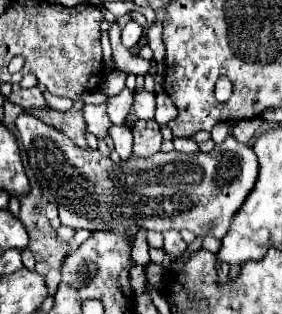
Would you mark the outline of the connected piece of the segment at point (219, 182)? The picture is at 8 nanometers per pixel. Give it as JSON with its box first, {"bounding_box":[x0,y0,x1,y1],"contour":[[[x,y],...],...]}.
{"bounding_box":[16,113,260,239],"contour":[[[20,113],[16,119],[16,127],[22,137],[22,145],[28,155],[28,163],[38,179],[42,193],[48,197],[50,203],[58,207],[62,225],[70,225],[74,229],[88,229],[88,231],[122,231],[122,229],[152,229],[152,231],[168,231],[168,229],[188,229],[198,237],[212,235],[216,239],[228,233],[228,223],[232,215],[240,211],[244,199],[248,199],[248,191],[252,191],[256,183],[256,175],[260,163],[256,153],[246,143],[228,135],[224,143],[216,145],[210,153],[158,153],[152,157],[130,157],[116,165],[112,159],[102,157],[100,151],[80,149],[74,141],[70,141],[58,129],[42,123],[40,119]]]}

